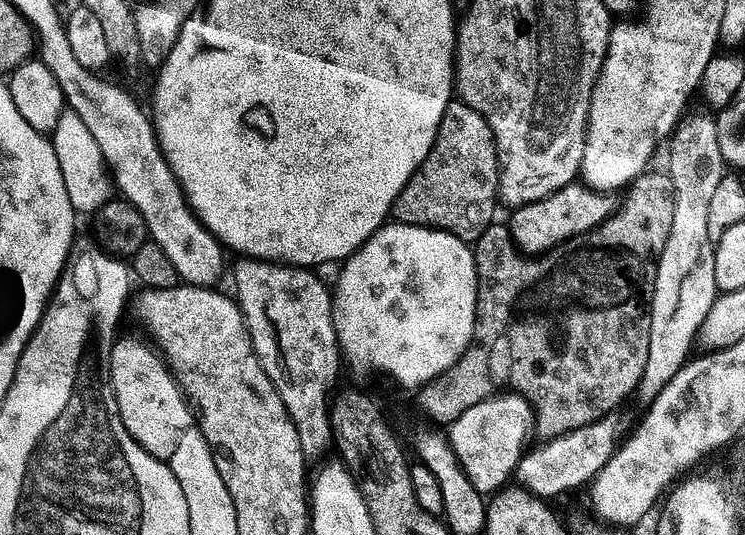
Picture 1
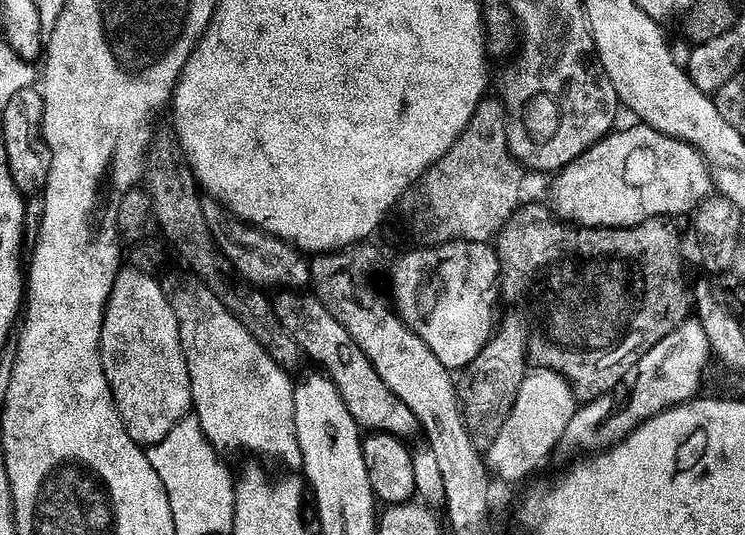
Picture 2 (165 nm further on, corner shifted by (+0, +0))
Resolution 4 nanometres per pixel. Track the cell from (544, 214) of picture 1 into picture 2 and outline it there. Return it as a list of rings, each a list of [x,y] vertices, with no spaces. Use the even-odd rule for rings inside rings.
[[[637,123],[632,128],[622,128],[597,141],[556,178],[550,204],[560,220],[575,222],[581,228],[633,228],[659,216],[681,218],[687,212],[696,212],[713,195],[712,172],[695,146],[667,136],[647,124]]]

